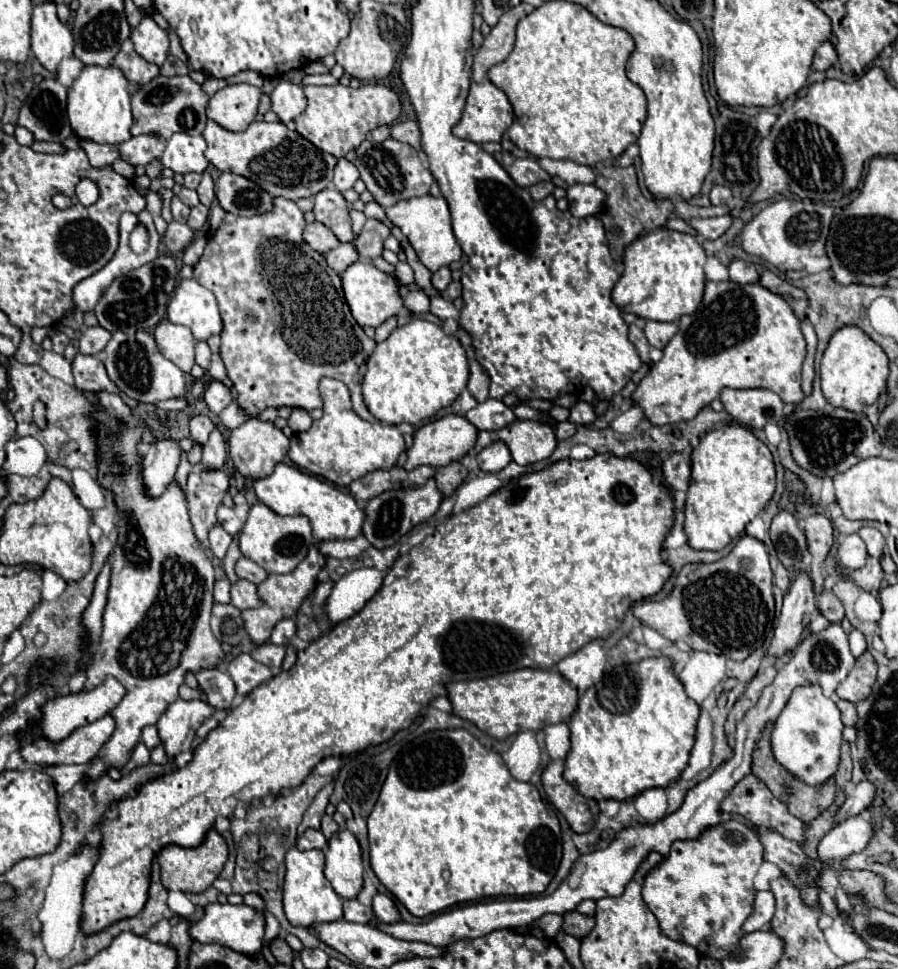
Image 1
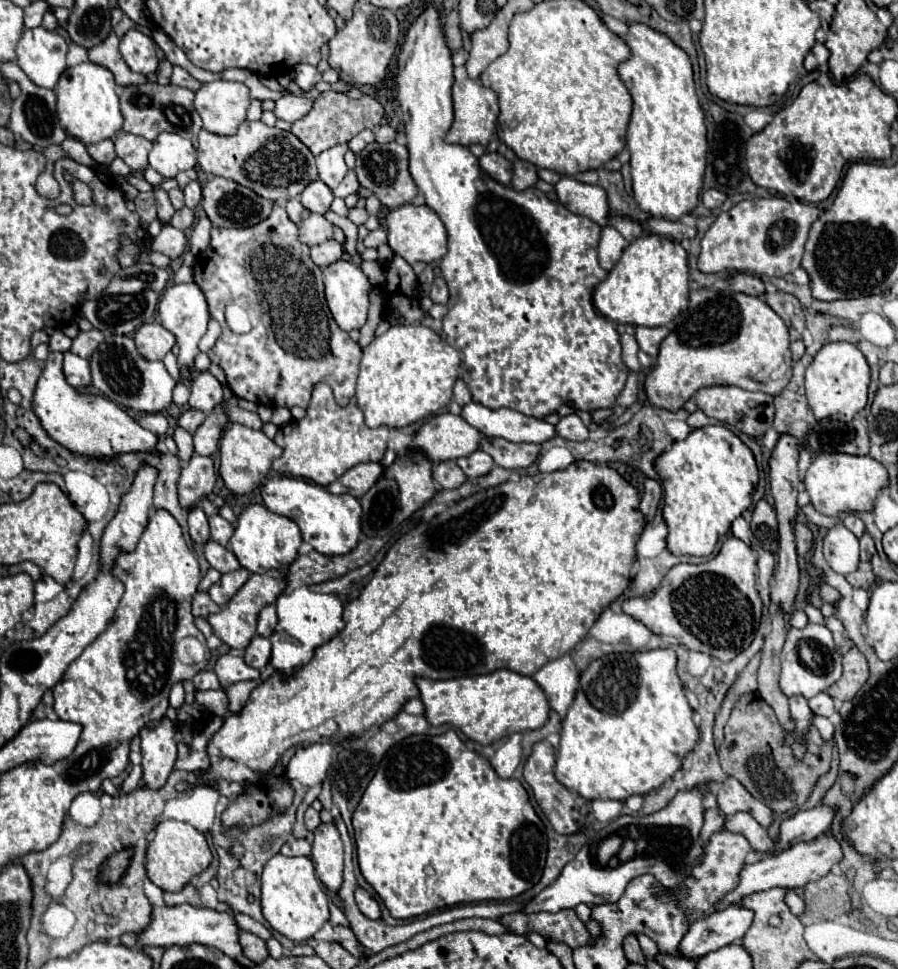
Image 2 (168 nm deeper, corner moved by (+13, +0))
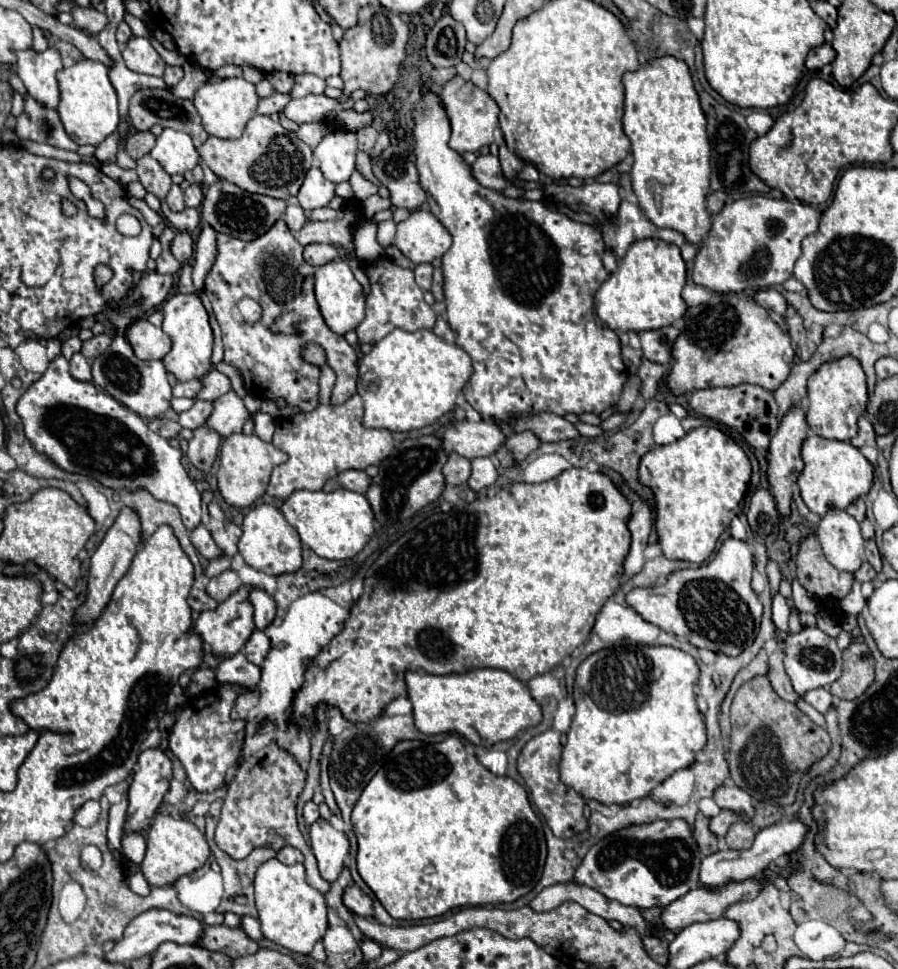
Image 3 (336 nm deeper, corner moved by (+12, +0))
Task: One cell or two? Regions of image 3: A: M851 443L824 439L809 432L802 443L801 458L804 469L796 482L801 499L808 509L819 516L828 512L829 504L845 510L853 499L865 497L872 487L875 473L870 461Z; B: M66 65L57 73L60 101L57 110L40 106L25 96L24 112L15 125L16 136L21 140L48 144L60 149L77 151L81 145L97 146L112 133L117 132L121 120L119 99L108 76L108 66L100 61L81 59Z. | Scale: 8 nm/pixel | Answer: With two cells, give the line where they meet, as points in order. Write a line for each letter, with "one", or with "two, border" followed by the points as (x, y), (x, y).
A: one
B: two, border (57, 110), (63, 129), (79, 145)

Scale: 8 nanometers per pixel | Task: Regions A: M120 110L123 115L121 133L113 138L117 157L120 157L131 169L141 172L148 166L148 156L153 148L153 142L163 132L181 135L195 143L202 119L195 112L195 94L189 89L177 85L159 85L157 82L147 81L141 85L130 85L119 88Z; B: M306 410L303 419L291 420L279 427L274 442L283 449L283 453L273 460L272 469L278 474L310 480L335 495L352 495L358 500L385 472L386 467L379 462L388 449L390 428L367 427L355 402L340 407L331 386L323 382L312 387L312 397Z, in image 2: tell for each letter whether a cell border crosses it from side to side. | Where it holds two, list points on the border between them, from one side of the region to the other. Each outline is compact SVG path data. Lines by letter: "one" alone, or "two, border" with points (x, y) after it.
A: two, border (121, 132), (139, 134), (152, 142)
B: two, border (378, 462), (359, 462), (351, 466), (326, 487)

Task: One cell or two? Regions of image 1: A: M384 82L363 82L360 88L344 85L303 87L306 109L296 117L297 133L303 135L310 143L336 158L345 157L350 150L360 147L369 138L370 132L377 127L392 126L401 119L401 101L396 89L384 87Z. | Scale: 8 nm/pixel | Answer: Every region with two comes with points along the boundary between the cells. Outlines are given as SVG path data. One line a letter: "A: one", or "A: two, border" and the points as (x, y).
A: one

